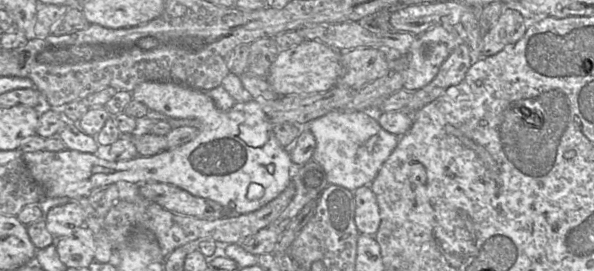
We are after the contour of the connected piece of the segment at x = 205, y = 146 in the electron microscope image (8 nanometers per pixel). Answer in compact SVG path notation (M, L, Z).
M143 82L136 86L131 93L134 100L145 104L150 110L177 119L196 119L198 121L197 136L179 147L166 149L153 156L139 155L130 160L107 160L102 157L102 152L97 155L72 149L24 153L22 160L32 178L43 189L46 198L69 197L72 200L77 200L87 197L97 187L107 186L122 180L136 185L155 181L171 184L194 196L213 200L223 207L225 215L238 216L260 209L277 197L293 181L295 167L290 159L288 149L278 143L273 134L272 126L259 116L232 109L221 111L203 91L173 82Z

